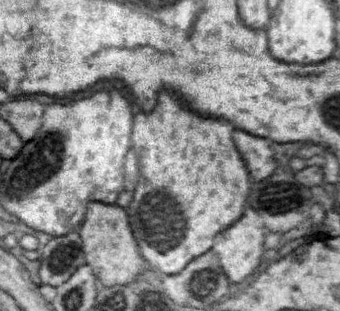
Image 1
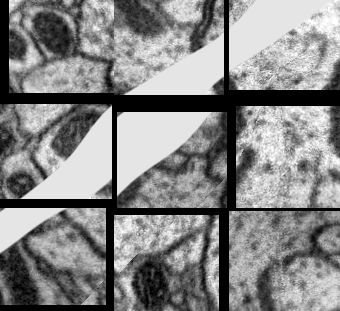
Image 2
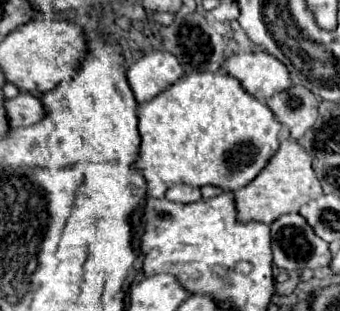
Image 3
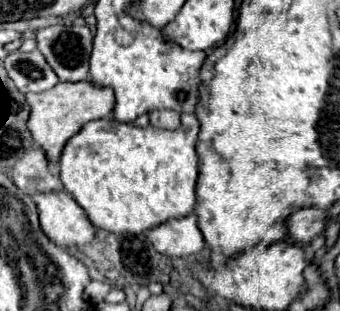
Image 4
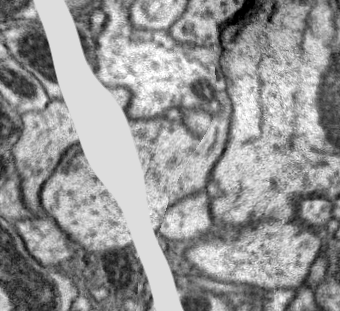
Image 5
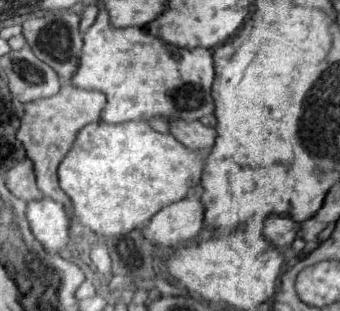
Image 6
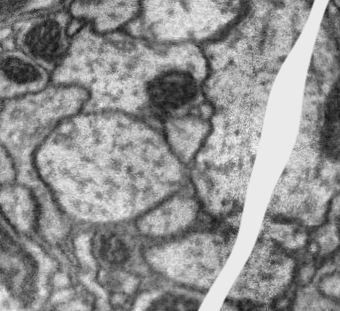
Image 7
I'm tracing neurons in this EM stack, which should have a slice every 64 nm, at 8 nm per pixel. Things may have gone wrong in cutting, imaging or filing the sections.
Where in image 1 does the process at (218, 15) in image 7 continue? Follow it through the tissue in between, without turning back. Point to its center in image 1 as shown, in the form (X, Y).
(25, 116)

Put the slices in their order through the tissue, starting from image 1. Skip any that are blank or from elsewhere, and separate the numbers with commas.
1, 2, 3, 4, 5, 6, 7

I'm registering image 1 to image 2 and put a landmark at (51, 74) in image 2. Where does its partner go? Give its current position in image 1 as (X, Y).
(101, 261)

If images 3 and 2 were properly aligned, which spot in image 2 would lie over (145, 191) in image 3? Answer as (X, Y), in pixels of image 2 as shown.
(207, 160)

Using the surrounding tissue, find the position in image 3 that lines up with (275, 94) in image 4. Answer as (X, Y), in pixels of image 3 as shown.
(83, 241)

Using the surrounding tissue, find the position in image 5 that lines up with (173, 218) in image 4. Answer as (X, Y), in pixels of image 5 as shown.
(184, 203)

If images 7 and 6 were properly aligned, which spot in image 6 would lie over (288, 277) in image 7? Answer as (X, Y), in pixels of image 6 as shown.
(269, 275)

